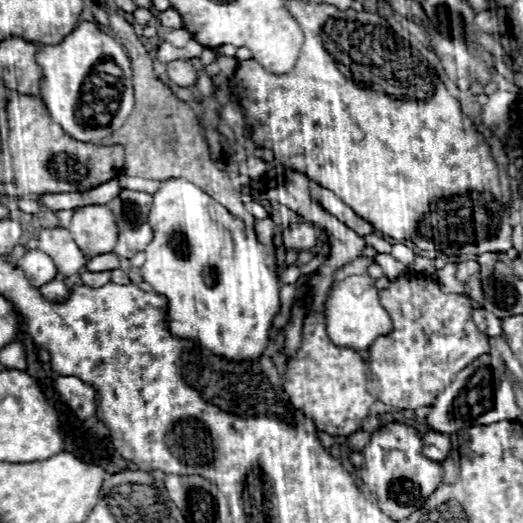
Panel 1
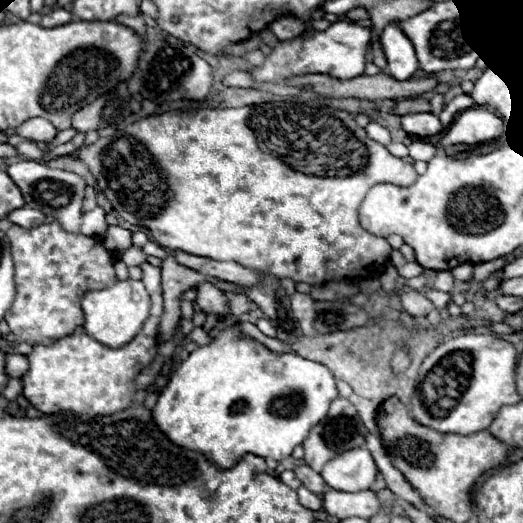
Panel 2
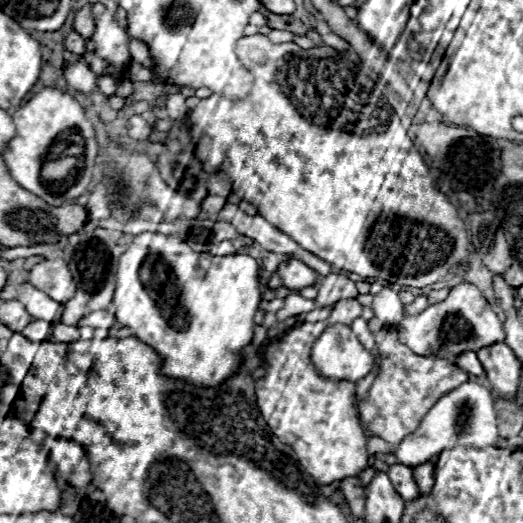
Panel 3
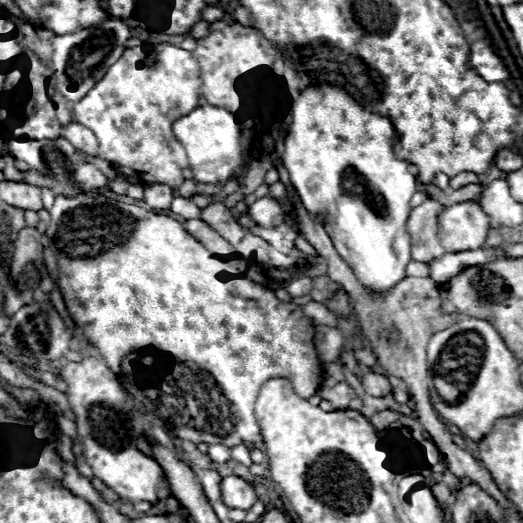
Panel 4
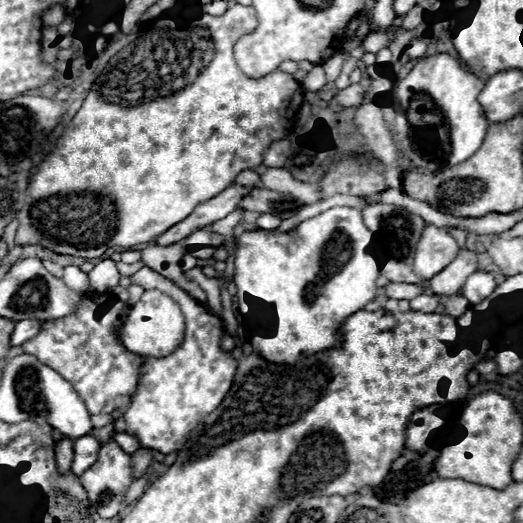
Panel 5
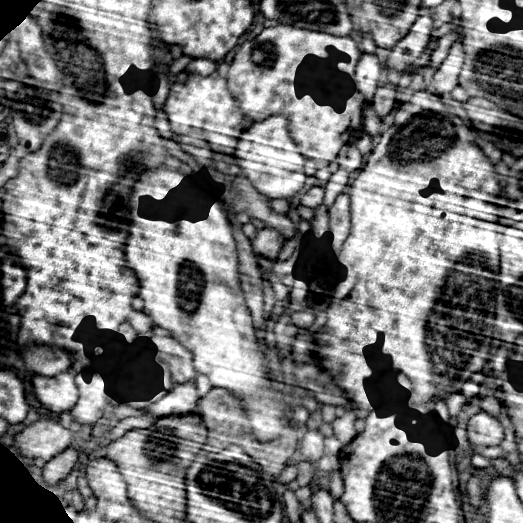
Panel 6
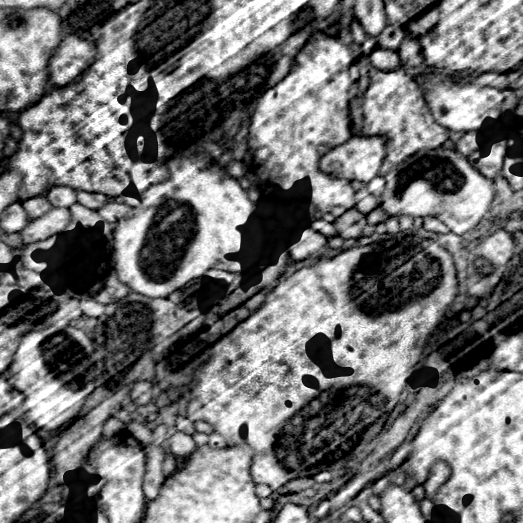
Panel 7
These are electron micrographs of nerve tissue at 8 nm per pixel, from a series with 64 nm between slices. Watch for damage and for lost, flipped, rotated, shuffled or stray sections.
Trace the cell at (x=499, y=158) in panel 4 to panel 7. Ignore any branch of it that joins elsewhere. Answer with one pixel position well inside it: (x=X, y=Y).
(x=36, y=206)

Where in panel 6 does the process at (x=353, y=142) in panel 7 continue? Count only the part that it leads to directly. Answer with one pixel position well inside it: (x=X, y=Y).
(x=265, y=154)

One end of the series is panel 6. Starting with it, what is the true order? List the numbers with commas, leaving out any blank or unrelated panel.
6, 4, 1, 2, 5, 3, 7

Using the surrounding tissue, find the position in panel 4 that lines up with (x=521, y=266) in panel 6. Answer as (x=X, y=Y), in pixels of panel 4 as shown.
(x=97, y=391)

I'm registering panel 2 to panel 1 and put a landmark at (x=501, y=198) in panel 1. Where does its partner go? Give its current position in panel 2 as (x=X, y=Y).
(x=120, y=128)

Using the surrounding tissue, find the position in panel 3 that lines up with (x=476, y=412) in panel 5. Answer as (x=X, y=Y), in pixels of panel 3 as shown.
(x=15, y=440)

